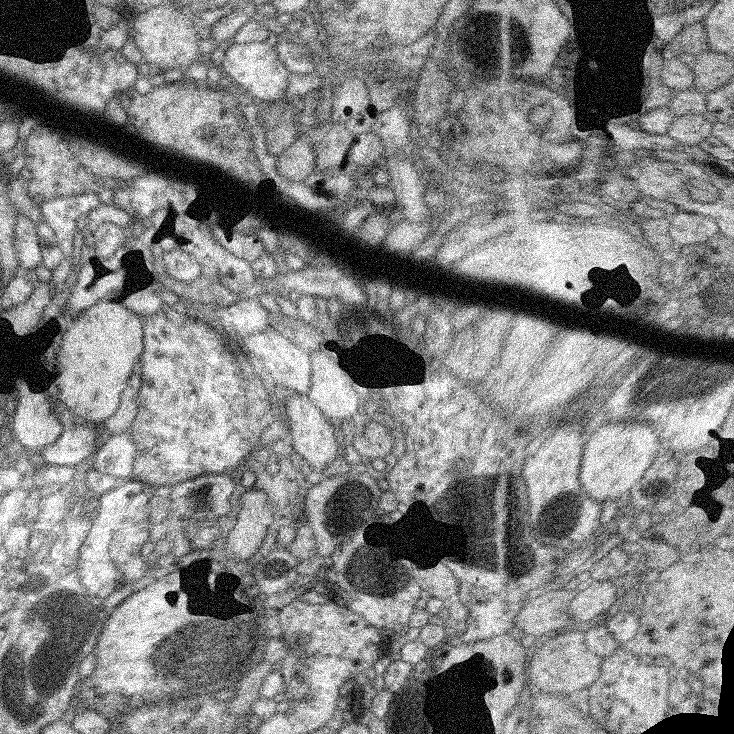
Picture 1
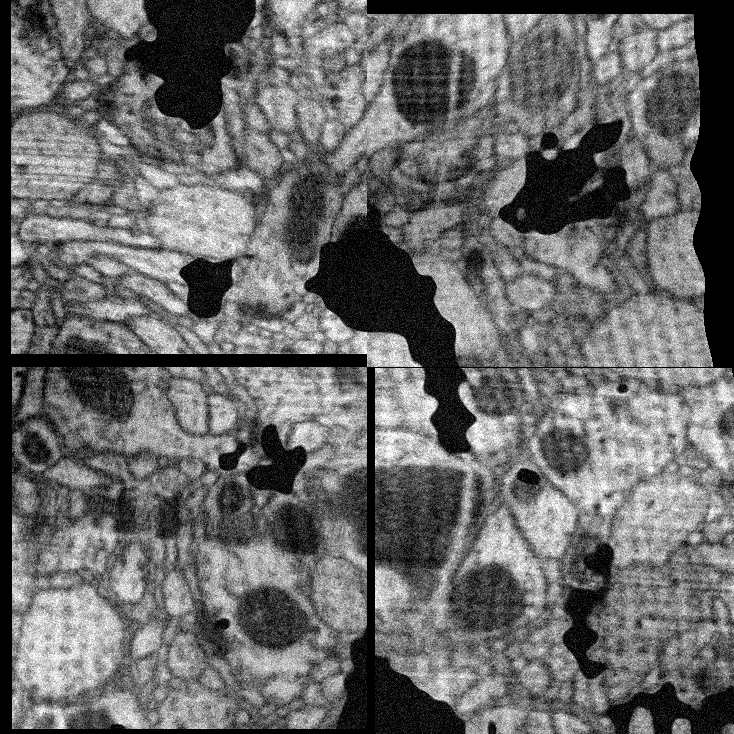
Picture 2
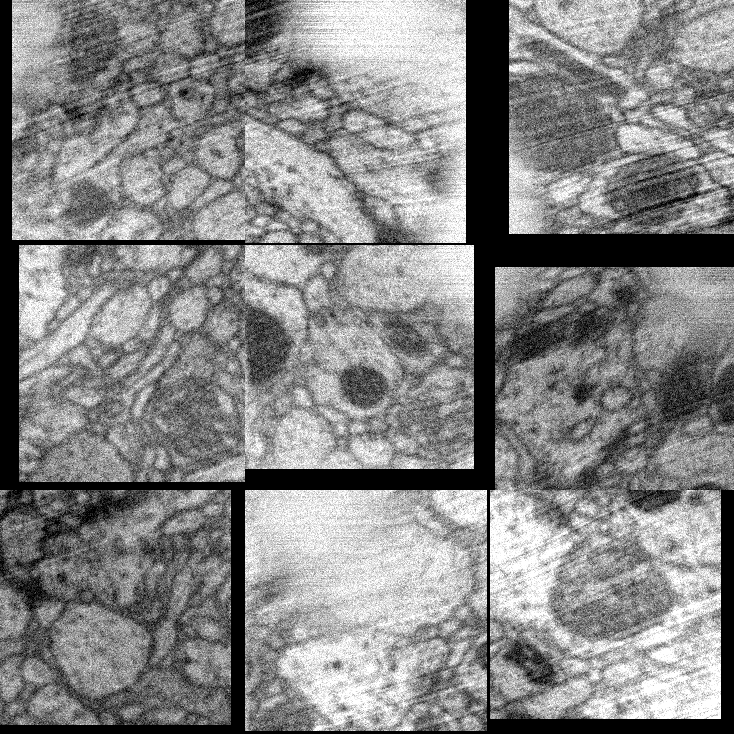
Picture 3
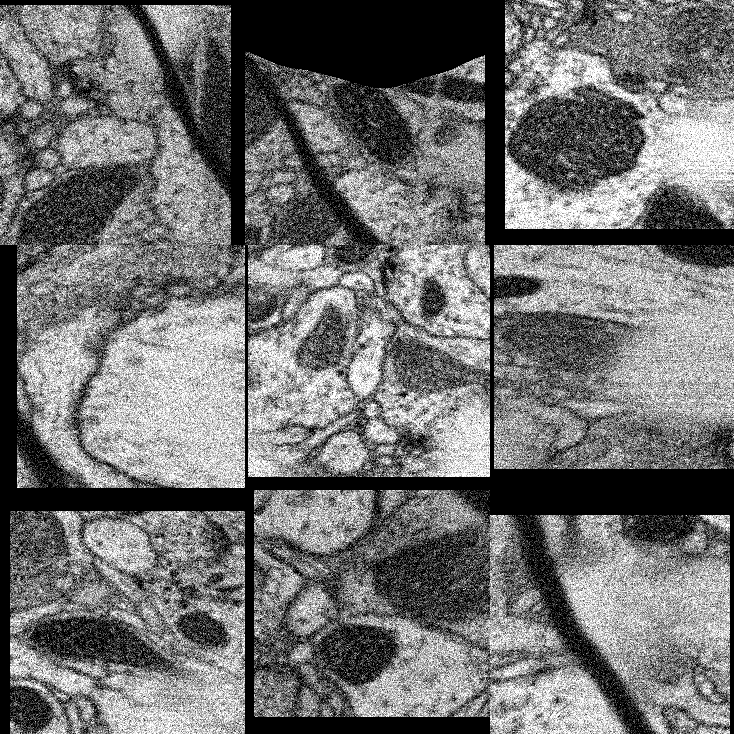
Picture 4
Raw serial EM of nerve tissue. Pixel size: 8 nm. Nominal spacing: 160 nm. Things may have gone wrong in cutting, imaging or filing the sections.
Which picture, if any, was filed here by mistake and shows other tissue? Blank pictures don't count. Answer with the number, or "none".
4

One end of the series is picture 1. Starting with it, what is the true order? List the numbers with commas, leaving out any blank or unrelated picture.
1, 2, 3

